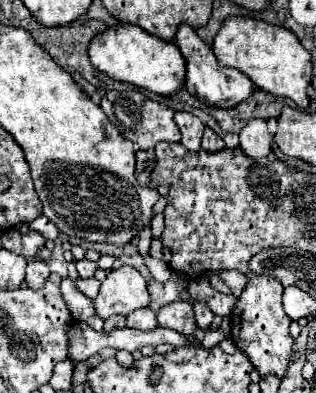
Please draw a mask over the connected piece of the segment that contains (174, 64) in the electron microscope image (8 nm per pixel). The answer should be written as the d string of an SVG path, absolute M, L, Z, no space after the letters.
M133 24L111 26L105 32L93 36L89 44L89 60L99 72L107 74L109 78L145 88L161 96L175 94L185 82L185 60L177 44L151 36Z

